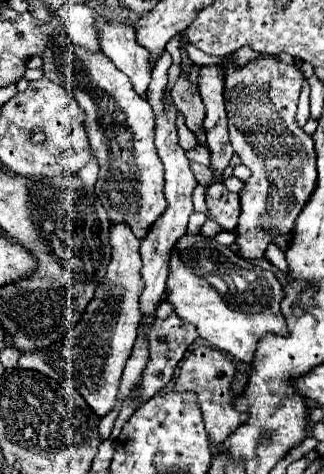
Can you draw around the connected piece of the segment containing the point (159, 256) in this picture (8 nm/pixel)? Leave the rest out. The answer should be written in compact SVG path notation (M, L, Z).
M165 52L155 68L153 68L153 82L149 84L149 104L155 112L155 122L157 122L157 130L155 130L155 146L159 152L159 158L165 166L165 198L169 202L167 210L163 212L163 216L155 222L155 226L147 232L147 236L141 240L141 258L143 258L143 280L145 280L145 290L141 294L141 312L147 312L147 320L153 322L155 320L155 310L157 304L165 292L165 278L169 276L169 254L173 250L173 246L177 244L177 238L181 238L185 234L189 216L193 214L193 202L191 202L191 194L193 188L197 186L197 180L193 176L193 170L189 168L189 158L185 156L185 150L179 146L179 136L177 136L177 108L173 104L163 104L165 98L165 90L167 90L167 72L171 68L171 56L169 52Z

